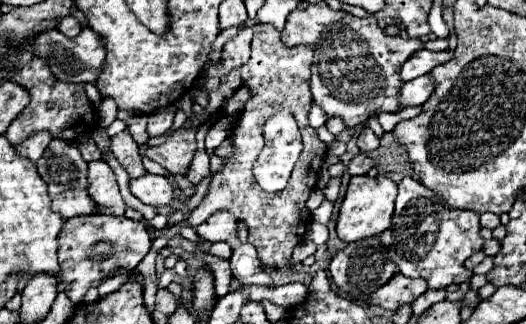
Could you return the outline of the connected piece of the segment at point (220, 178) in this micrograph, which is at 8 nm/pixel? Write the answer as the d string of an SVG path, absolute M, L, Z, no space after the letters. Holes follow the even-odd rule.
M254 25L254 39L252 39L252 57L250 61L240 69L244 83L250 87L250 99L244 105L244 111L236 119L236 127L232 129L232 135L228 141L232 143L232 155L226 157L224 167L214 173L210 191L206 195L206 201L200 203L188 217L172 227L164 229L164 235L160 241L170 241L174 235L180 233L182 227L198 227L204 223L212 213L224 209L230 211L236 221L242 221L248 225L248 243L252 243L258 251L258 259L266 271L278 271L288 273L292 267L292 251L294 247L304 239L304 233L308 225L312 223L312 213L306 209L306 201L310 191L316 187L318 171L322 167L322 157L328 151L328 145L320 143L316 129L308 123L308 113L312 107L310 97L310 65L312 65L312 49L306 45L298 47L286 47L280 41L280 33L274 27L268 25ZM276 111L290 111L300 127L304 151L300 159L296 161L296 167L290 175L290 181L286 189L278 193L266 193L260 189L260 185L254 179L252 165L260 151L264 149L264 123L276 113Z

